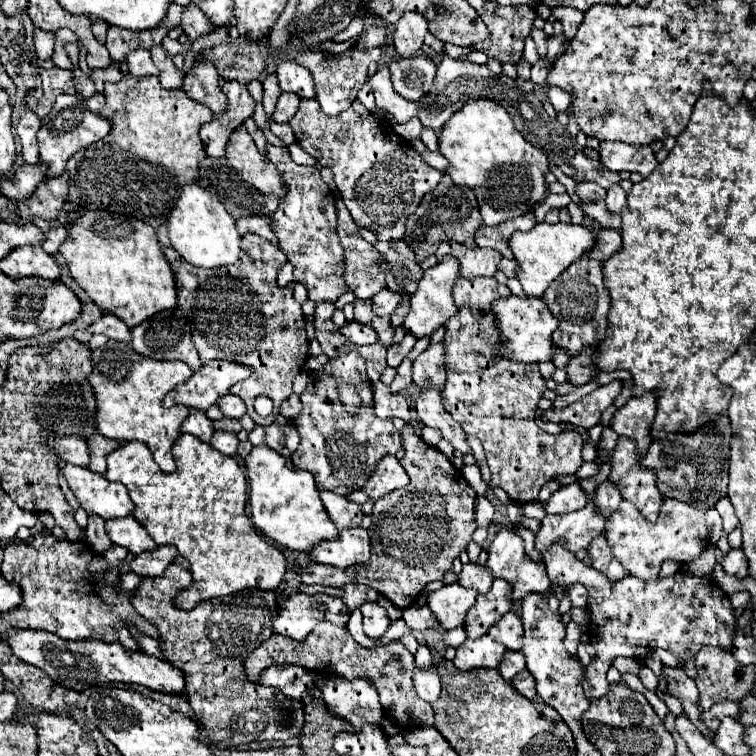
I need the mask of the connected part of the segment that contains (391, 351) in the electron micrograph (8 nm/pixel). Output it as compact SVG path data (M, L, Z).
M408 336L408 338L404 338L400 344L392 344L390 348L388 348L388 354L386 354L386 364L388 366L392 366L392 368L398 368L400 366L400 362L408 356L408 352L412 350L412 346L414 346L414 338L412 336Z

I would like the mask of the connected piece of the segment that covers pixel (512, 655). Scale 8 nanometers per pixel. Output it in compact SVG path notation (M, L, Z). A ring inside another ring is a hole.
M508 650L498 666L498 672L502 674L504 680L512 680L512 676L516 676L520 670L524 670L524 656L520 652Z

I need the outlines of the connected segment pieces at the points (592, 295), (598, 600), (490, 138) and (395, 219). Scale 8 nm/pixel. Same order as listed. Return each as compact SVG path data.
M582 256L570 264L570 268L566 268L566 272L558 276L558 280L554 280L554 284L550 284L550 288L542 294L542 300L546 300L546 306L554 312L554 316L558 316L560 322L558 332L554 332L554 344L568 350L572 356L580 354L588 346L598 346L598 342L604 340L608 326L606 316L610 310L610 296L602 284L602 278L600 282L588 282L588 274L602 274L602 262Z
M554 544L548 552L542 552L548 576L552 584L560 588L582 584L588 590L588 612L590 626L588 636L596 646L596 658L586 666L584 694L588 698L600 698L608 692L606 672L616 656L644 658L656 648L664 648L680 658L682 666L688 658L694 660L702 646L718 646L722 650L732 648L732 634L736 628L734 608L730 598L716 586L710 576L694 576L688 572L676 572L672 576L658 576L654 580L638 580L636 576L626 576L624 580L610 582L602 572L588 568L578 562L572 552L562 548L564 544Z
M472 100L462 106L438 132L440 154L450 162L446 174L458 186L476 190L486 226L530 212L544 200L544 172L548 158L514 128L510 114L494 100Z
M302 98L290 126L298 144L310 156L318 154L318 162L332 170L338 192L354 222L372 230L382 242L404 236L408 216L418 208L422 196L444 176L440 170L430 168L384 118L366 110L360 100L354 100L352 106L338 116L326 116L316 98Z

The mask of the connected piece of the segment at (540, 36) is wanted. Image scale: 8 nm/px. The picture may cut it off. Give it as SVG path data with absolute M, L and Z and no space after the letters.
M532 28L530 36L534 38L534 42L536 42L536 46L538 46L538 54L540 54L540 58L544 60L544 58L546 58L546 40L548 40L546 32L544 32L544 30L536 30L536 28Z

